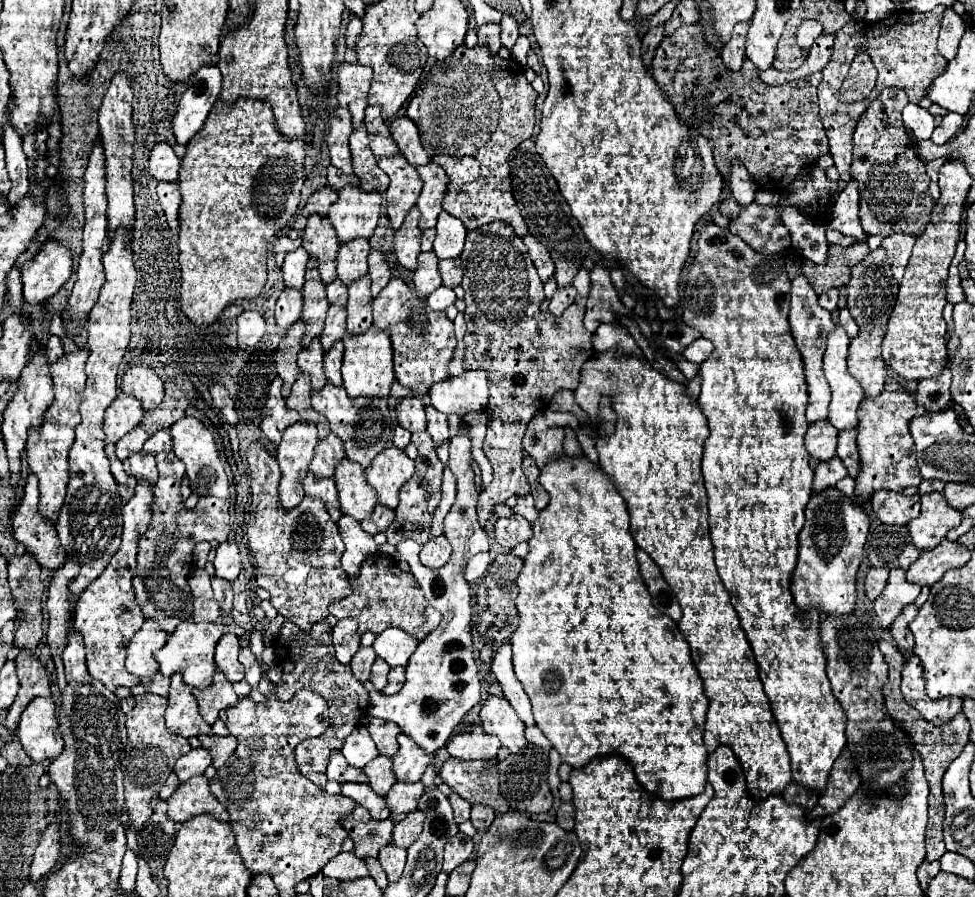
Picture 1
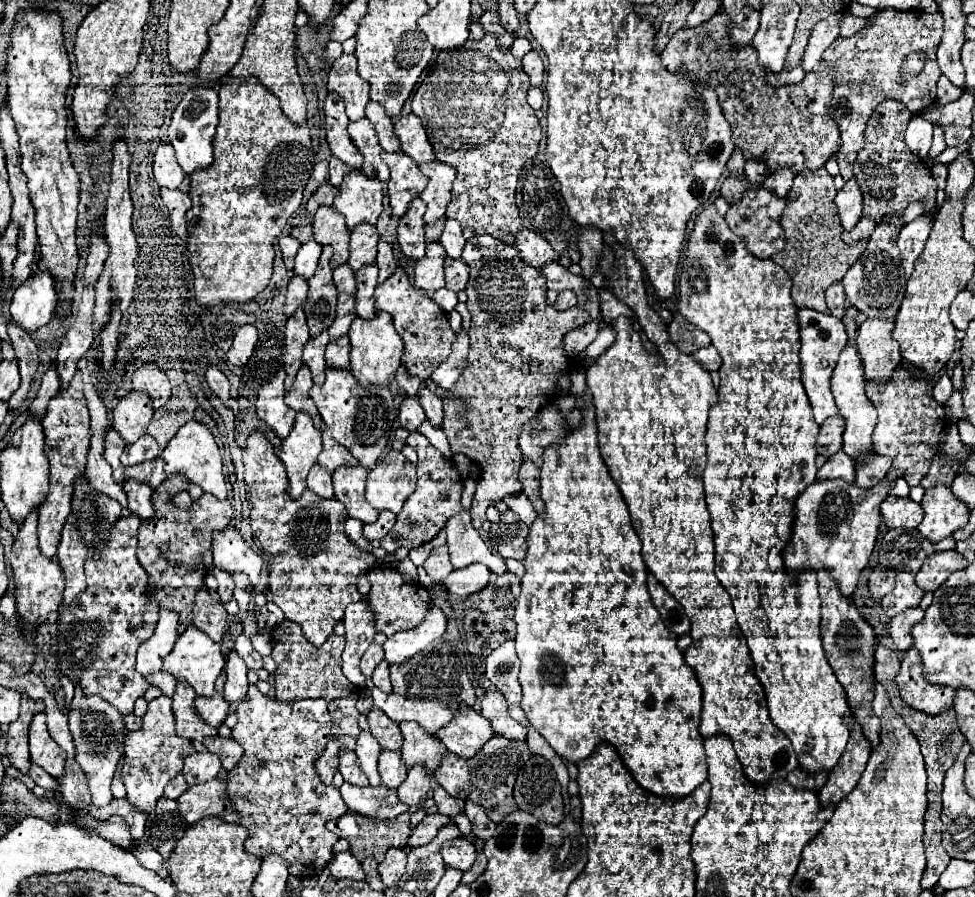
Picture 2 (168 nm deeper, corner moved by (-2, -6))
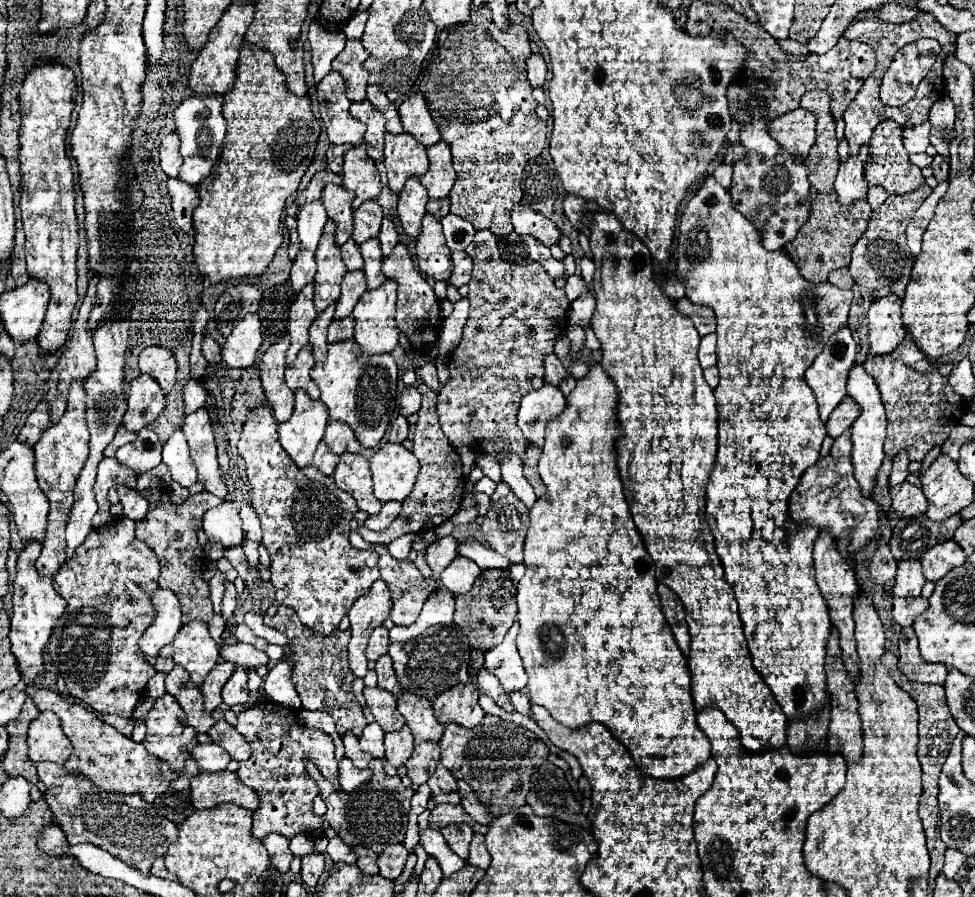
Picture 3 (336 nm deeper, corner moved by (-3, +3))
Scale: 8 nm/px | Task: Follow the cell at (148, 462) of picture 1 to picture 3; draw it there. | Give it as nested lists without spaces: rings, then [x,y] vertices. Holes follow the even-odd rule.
[[[120,486],[118,488],[118,496],[120,496],[120,504],[122,504],[124,516],[128,516],[134,522],[138,522],[138,520],[142,520],[146,516],[148,500],[144,500],[140,492],[130,490],[126,486]]]

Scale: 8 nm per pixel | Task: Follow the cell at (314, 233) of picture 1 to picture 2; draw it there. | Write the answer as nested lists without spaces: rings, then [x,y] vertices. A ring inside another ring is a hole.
[[[319,207],[313,219],[313,239],[319,245],[331,245],[333,247],[333,259],[331,269],[337,269],[343,265],[349,257],[349,231],[345,227],[343,215],[333,211],[331,207]]]

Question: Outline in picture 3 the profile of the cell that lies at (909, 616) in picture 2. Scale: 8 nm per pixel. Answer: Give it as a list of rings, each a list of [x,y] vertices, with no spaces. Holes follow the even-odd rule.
[[[918,596],[918,598],[894,598],[892,602],[892,616],[894,622],[904,626],[912,626],[914,618],[922,614],[928,608],[928,600]]]

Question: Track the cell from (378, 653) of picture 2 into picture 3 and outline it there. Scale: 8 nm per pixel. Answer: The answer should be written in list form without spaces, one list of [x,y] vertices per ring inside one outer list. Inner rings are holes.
[[[378,626],[378,628],[372,632],[370,642],[368,642],[368,648],[366,648],[368,660],[376,662],[380,656],[384,656],[386,650],[388,650],[388,644],[390,644],[390,640],[388,640],[388,630],[386,630],[384,626]]]

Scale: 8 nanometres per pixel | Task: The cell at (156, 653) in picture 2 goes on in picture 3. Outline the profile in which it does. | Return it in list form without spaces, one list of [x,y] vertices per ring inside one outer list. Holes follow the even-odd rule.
[[[156,588],[152,596],[152,606],[156,610],[156,616],[140,638],[140,650],[150,658],[158,656],[158,650],[170,644],[182,626],[180,604],[176,594],[164,588]]]

